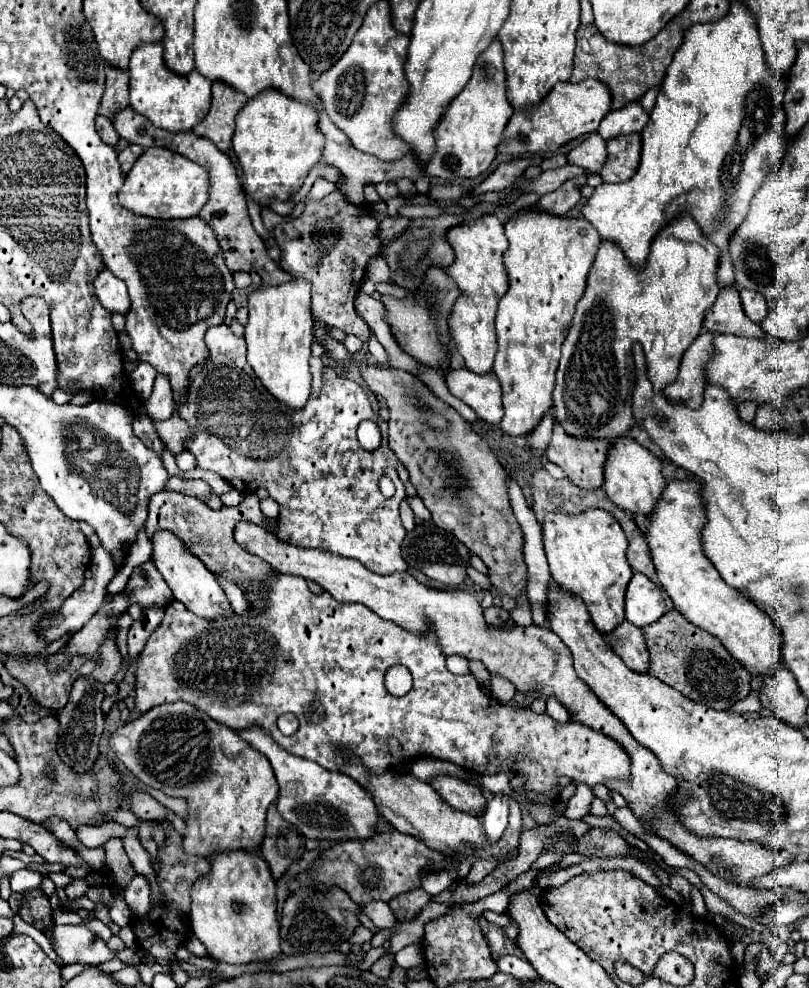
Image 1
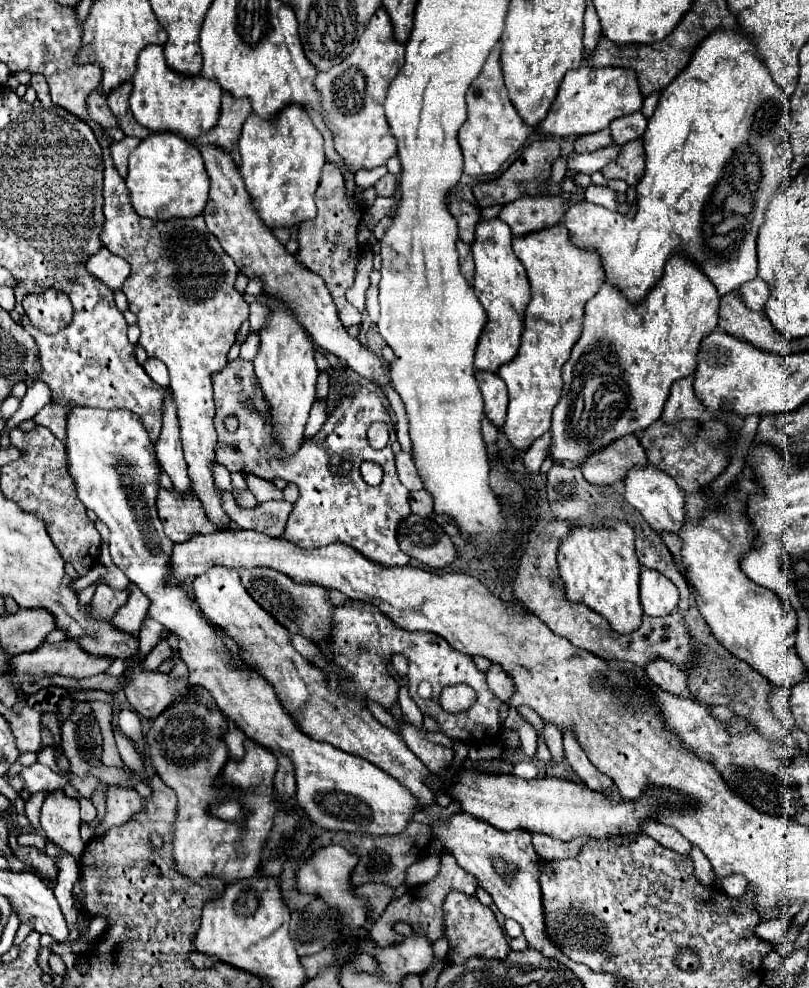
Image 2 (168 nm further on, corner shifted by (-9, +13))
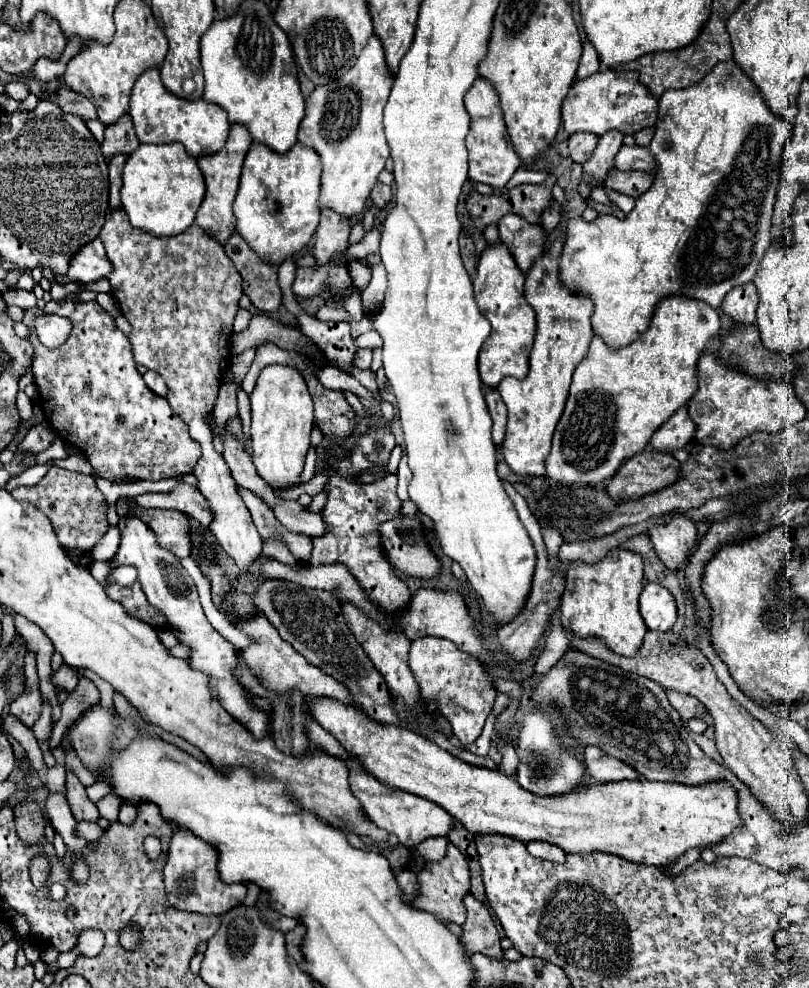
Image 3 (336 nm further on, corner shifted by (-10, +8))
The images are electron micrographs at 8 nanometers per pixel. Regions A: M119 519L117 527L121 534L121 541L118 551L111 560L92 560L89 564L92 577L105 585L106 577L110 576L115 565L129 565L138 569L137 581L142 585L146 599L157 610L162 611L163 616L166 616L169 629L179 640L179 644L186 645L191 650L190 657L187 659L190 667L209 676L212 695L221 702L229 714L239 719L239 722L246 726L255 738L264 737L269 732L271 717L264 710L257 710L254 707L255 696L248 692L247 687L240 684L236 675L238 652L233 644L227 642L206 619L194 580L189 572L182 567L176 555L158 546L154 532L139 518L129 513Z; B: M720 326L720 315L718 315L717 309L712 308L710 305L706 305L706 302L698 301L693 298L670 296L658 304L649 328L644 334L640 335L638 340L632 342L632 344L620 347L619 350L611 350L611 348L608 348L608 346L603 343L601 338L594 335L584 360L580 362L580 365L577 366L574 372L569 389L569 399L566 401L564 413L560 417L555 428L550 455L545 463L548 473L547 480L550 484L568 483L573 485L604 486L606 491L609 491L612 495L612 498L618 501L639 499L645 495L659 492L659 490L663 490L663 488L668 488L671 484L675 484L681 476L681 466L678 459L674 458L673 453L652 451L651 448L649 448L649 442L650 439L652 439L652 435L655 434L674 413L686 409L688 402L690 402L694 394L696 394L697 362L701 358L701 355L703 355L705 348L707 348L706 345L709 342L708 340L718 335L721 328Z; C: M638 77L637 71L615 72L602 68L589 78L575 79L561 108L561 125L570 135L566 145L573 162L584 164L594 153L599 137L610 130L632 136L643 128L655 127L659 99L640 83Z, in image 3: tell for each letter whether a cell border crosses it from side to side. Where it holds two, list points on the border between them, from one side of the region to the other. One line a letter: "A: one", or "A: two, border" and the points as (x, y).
A: one
B: two, border (648, 448), (630, 457), (604, 486)
C: two, border (570, 135), (581, 130), (589, 131), (599, 136)

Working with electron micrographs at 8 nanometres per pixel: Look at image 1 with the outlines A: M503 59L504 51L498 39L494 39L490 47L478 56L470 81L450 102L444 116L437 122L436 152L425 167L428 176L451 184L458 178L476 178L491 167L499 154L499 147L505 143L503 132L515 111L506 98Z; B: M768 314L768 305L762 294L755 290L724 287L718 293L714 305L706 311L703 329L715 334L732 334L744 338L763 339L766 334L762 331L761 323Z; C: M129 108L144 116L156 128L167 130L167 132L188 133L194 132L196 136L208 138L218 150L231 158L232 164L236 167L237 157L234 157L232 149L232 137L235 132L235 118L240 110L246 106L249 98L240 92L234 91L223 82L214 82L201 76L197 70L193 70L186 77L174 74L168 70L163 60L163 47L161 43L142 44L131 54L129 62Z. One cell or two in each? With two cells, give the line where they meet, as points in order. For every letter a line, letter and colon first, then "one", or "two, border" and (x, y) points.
A: one
B: two, border (739, 289), (743, 311), (760, 325)
C: two, border (213, 83), (210, 88), (209, 110), (193, 130)

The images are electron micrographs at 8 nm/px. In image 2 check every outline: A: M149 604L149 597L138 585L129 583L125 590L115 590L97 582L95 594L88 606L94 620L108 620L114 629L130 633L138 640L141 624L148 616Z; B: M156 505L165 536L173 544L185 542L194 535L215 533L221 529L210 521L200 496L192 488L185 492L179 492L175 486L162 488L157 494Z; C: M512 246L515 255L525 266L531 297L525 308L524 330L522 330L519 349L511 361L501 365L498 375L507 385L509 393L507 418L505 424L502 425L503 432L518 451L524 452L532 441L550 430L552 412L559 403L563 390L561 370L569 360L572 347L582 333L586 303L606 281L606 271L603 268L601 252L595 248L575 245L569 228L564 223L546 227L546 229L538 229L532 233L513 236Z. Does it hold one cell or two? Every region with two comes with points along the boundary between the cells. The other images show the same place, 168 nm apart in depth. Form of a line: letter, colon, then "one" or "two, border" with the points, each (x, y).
A: two, border (123, 590), (126, 592), (126, 598), (108, 619)
B: one
C: one

